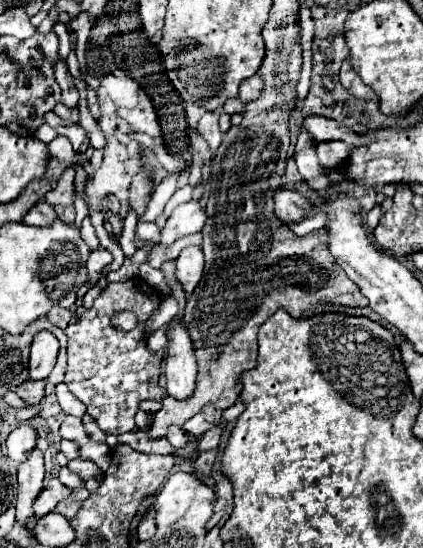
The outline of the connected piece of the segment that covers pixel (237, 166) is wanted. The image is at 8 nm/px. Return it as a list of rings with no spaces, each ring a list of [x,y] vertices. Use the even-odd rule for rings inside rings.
[[[292,23],[292,25],[286,25],[286,27],[270,27],[270,25],[264,25],[262,29],[262,37],[264,37],[264,43],[266,43],[266,55],[264,55],[264,61],[258,69],[258,73],[262,75],[264,79],[264,89],[260,93],[258,99],[246,103],[244,107],[244,113],[242,113],[242,123],[238,127],[230,127],[226,133],[224,133],[224,141],[216,153],[216,157],[212,159],[212,183],[210,183],[210,197],[208,197],[208,219],[206,219],[206,225],[202,229],[202,235],[204,235],[204,243],[202,243],[202,251],[204,251],[204,257],[206,257],[206,265],[204,265],[204,275],[198,283],[198,287],[194,289],[192,297],[188,299],[186,307],[184,307],[184,317],[182,321],[186,323],[186,329],[188,333],[192,335],[192,345],[194,345],[194,353],[196,353],[196,361],[198,361],[198,377],[196,377],[196,391],[188,397],[188,399],[180,399],[176,401],[174,397],[164,397],[162,399],[162,409],[154,413],[154,425],[152,429],[148,431],[148,435],[152,439],[156,437],[164,437],[166,435],[166,427],[168,425],[184,425],[186,419],[190,419],[192,415],[196,415],[204,405],[214,405],[218,409],[228,409],[230,405],[234,405],[234,401],[238,399],[240,395],[240,383],[238,383],[238,377],[242,371],[246,369],[252,369],[256,365],[256,357],[258,357],[258,345],[256,345],[256,333],[258,333],[258,327],[262,325],[262,321],[266,321],[270,315],[274,315],[274,311],[278,307],[284,307],[290,315],[294,317],[302,317],[302,311],[320,303],[320,301],[332,301],[332,303],[338,303],[338,305],[368,305],[366,303],[366,297],[362,295],[362,291],[356,287],[356,283],[350,281],[350,277],[342,271],[342,267],[338,267],[338,263],[334,261],[334,257],[330,255],[330,249],[328,249],[328,231],[326,229],[318,229],[318,231],[312,231],[304,237],[298,237],[292,233],[292,229],[282,223],[280,219],[276,219],[272,215],[272,203],[270,199],[274,199],[274,193],[278,189],[282,189],[282,177],[284,177],[284,171],[286,171],[286,153],[288,153],[288,147],[290,147],[290,127],[288,127],[288,115],[292,113],[292,109],[296,107],[296,83],[300,79],[300,69],[302,69],[302,45],[300,45],[300,23]]]

